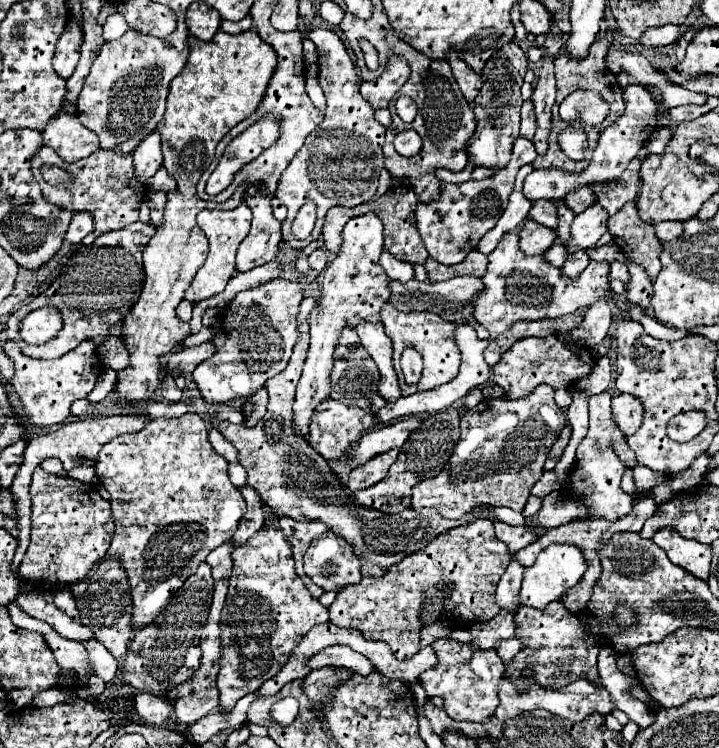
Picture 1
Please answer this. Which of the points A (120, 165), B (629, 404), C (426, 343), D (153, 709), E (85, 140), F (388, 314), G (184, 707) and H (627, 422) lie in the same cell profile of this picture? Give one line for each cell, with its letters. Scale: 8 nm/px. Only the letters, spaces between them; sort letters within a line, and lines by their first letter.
A
B H
C F
D
E
G

